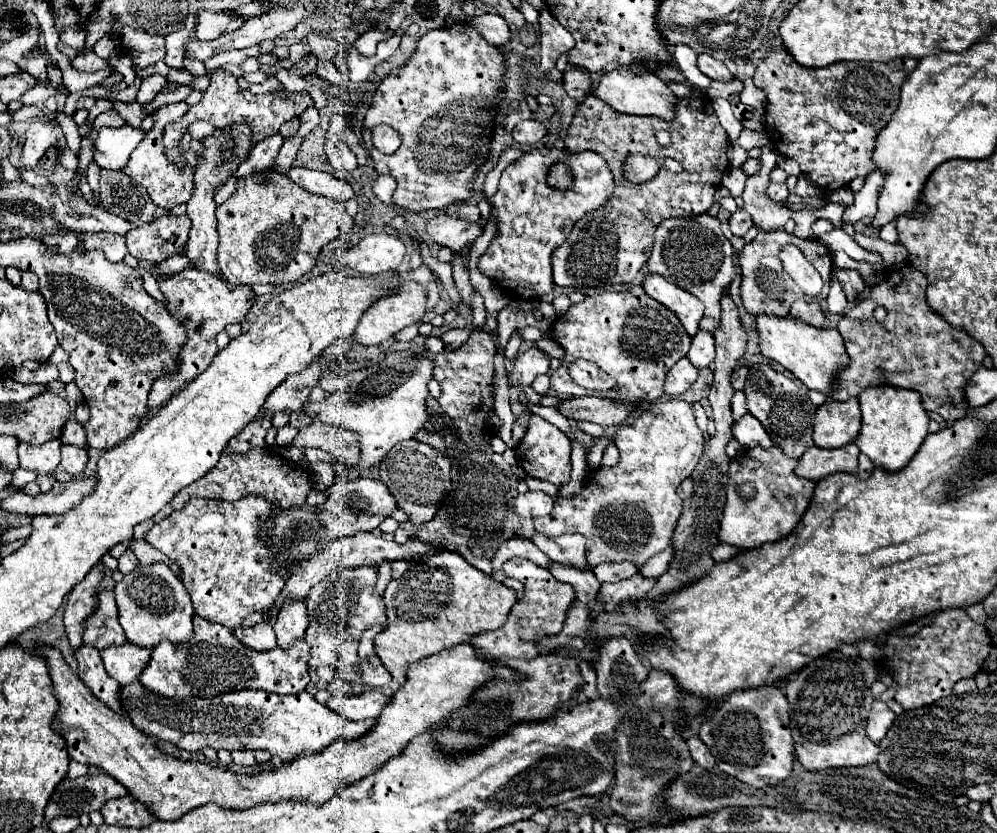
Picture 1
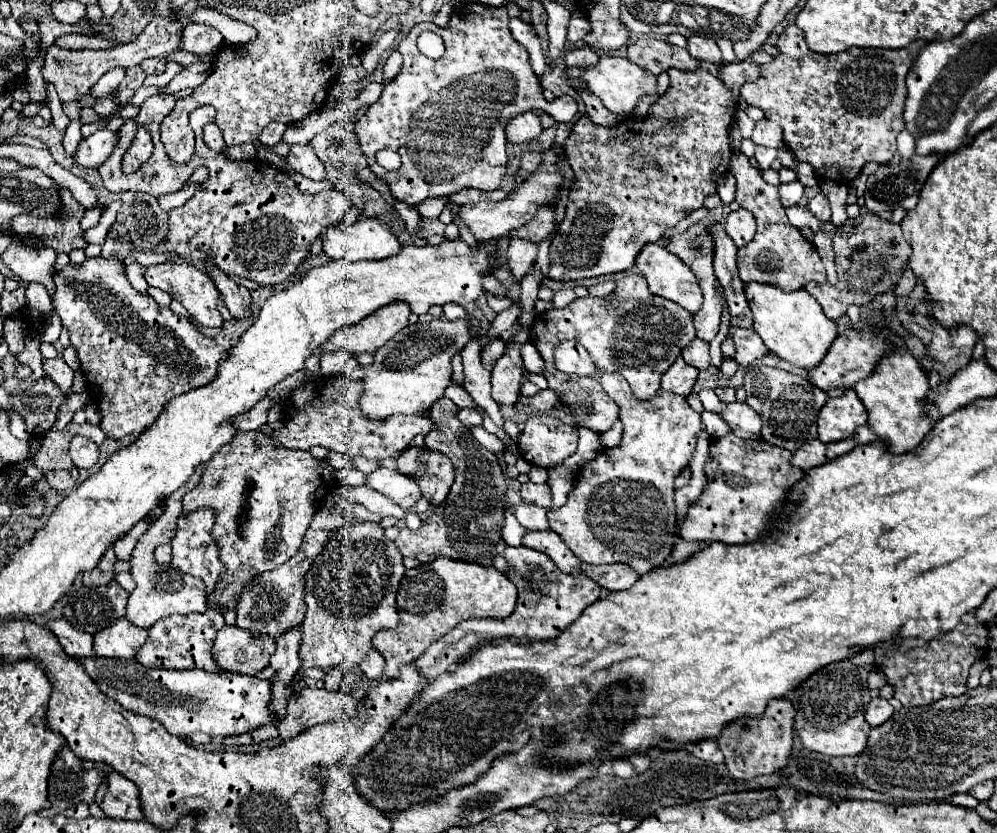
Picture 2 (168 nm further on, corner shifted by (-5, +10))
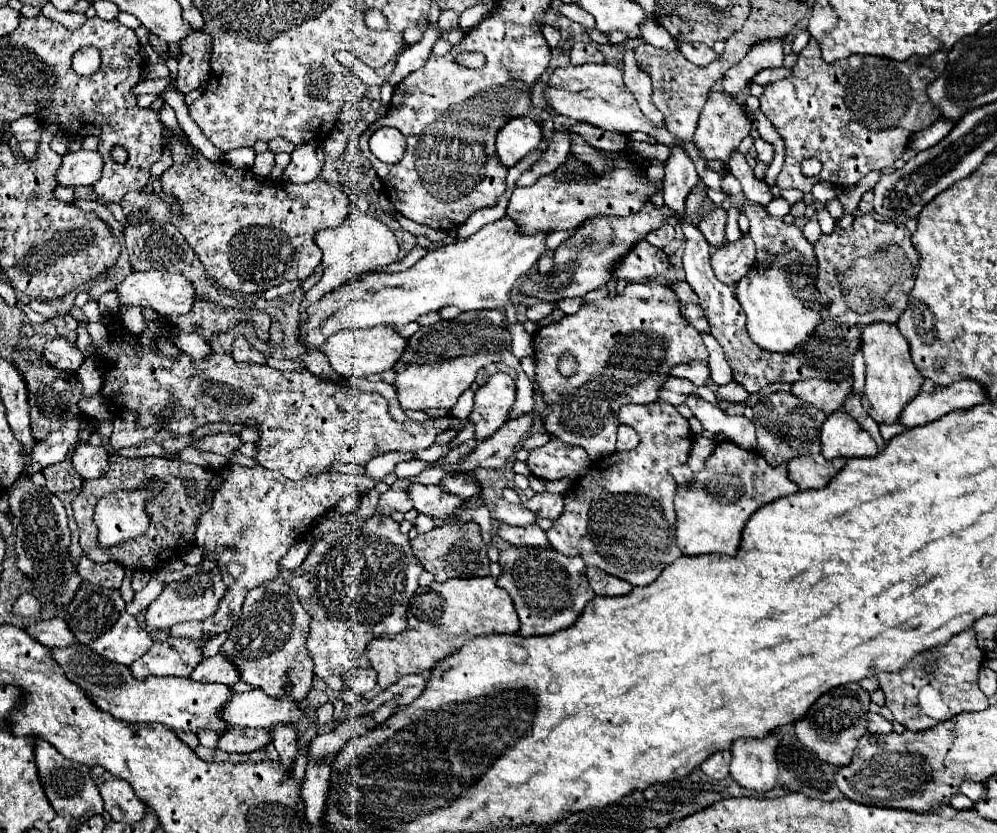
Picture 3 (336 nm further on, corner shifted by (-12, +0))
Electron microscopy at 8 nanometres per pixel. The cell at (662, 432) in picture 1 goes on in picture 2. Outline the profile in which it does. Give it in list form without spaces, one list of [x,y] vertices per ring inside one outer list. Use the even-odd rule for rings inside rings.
[[[566,340],[558,344],[556,352],[556,368],[566,374],[576,376],[590,376],[598,380],[604,388],[604,392],[620,406],[620,420],[624,424],[622,442],[616,448],[604,450],[594,460],[584,464],[580,468],[578,482],[568,494],[568,500],[562,508],[548,510],[550,528],[568,544],[568,548],[588,564],[614,564],[614,562],[626,562],[632,564],[638,574],[646,574],[654,568],[658,568],[668,554],[674,548],[676,542],[676,514],[674,514],[674,478],[688,468],[694,446],[698,440],[698,432],[702,430],[702,418],[696,414],[684,396],[670,394],[666,390],[660,390],[652,400],[638,402],[634,396],[626,394],[626,380],[618,372],[602,372],[590,358],[588,350],[574,342]]]

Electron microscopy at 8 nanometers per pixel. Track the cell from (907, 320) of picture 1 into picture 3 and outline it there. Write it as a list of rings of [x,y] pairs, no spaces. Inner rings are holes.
[[[813,378],[813,380],[793,382],[791,394],[801,398],[803,402],[815,406],[817,410],[821,410],[821,412],[825,412],[829,416],[829,414],[837,412],[843,406],[851,386],[853,386],[851,378],[847,378],[845,382]]]

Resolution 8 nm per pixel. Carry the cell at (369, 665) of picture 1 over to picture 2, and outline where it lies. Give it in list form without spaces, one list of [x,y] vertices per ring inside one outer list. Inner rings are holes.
[[[372,648],[368,656],[364,658],[364,662],[360,664],[360,670],[368,680],[380,680],[384,674],[384,666],[386,666],[384,662],[386,662],[384,656],[376,648]]]

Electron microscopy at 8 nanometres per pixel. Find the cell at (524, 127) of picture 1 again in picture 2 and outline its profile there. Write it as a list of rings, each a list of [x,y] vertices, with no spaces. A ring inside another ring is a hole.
[[[522,112],[506,126],[506,138],[514,144],[534,140],[540,134],[542,134],[542,124],[540,124],[538,114],[534,112]]]

